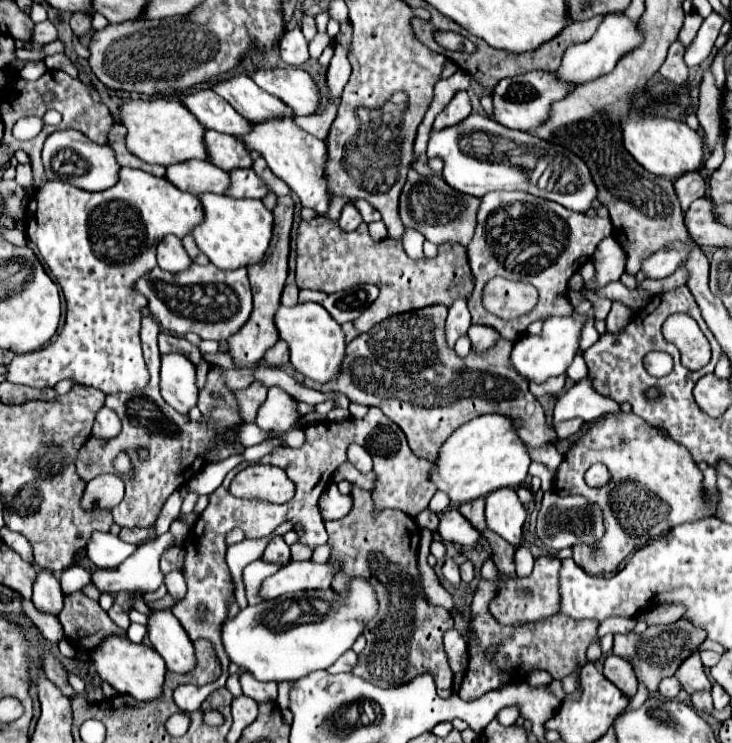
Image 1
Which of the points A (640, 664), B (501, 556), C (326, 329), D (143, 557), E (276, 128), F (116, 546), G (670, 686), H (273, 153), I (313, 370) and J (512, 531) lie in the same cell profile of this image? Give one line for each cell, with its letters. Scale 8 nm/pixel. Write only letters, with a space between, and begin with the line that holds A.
A
B
C I
D
E H
F
G
J

